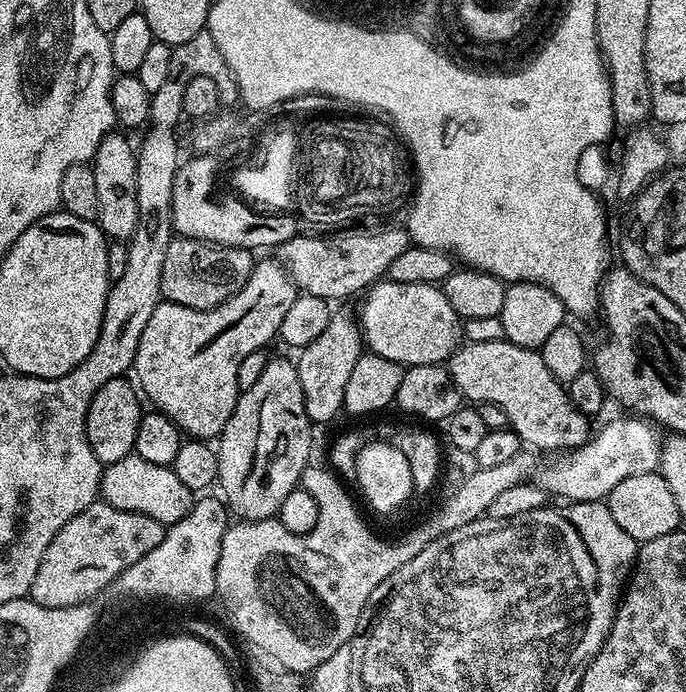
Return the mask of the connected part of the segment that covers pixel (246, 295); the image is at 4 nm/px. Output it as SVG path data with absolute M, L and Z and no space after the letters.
M272 258L257 259L246 286L242 286L242 290L235 292L217 308L198 310L167 302L160 303L154 314L150 314L146 330L142 330L142 342L138 342L134 380L139 391L145 397L148 395L156 403L153 405L177 424L181 433L205 442L219 437L230 414L234 414L236 400L242 391L238 386L238 366L242 366L242 358L246 358L246 354L267 349L267 344L277 339L282 318L289 312L297 294L296 284L288 276L284 265L279 259Z

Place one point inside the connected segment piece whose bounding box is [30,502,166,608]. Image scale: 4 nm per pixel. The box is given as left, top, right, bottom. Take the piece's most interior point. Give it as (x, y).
(93, 549)

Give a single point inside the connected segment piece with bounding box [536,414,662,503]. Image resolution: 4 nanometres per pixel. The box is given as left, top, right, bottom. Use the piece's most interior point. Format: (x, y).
(625, 446)

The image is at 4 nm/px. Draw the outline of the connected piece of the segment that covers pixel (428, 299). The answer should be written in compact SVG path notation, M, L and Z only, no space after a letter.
M384 278L363 293L358 311L367 351L397 366L444 364L462 344L462 321L435 284L403 284Z

